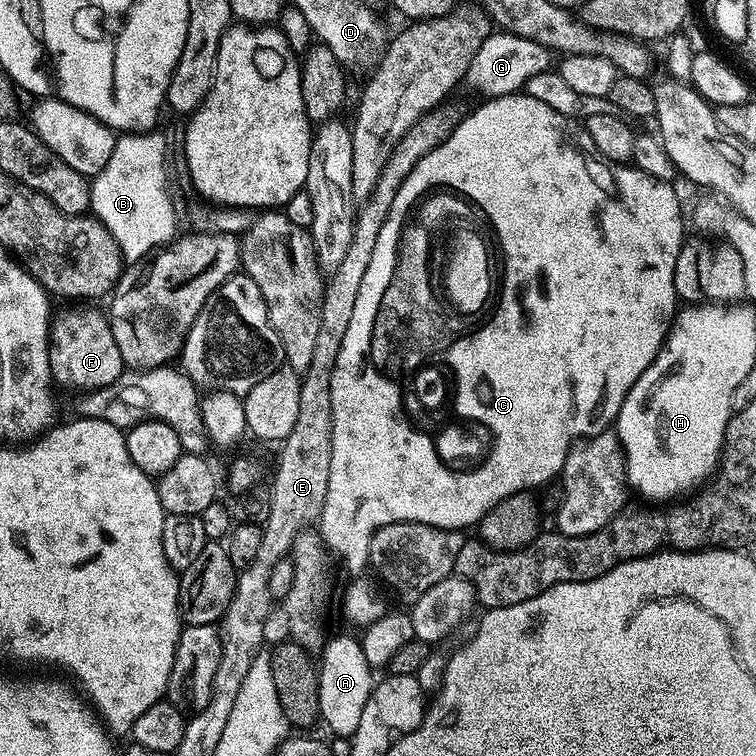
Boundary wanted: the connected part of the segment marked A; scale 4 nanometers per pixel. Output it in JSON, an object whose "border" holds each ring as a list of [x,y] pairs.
{"border":[[[359,639],[332,640],[325,643],[320,660],[318,658],[318,702],[320,703],[320,720],[329,728],[333,737],[351,737],[361,721],[363,707],[370,698],[374,685],[374,670],[362,654]]]}

